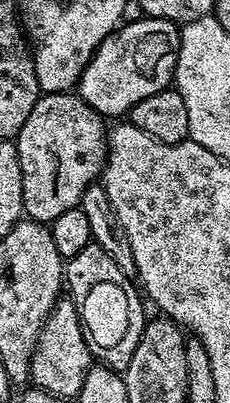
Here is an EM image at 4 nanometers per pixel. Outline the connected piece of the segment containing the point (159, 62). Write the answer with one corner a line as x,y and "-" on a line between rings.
143,18
133,23
125,23
107,35
98,45
78,84
78,94
87,101
99,115
124,117
132,110
132,106
146,97
154,97
154,93
167,91
173,86
176,64
180,61
180,27
170,20

